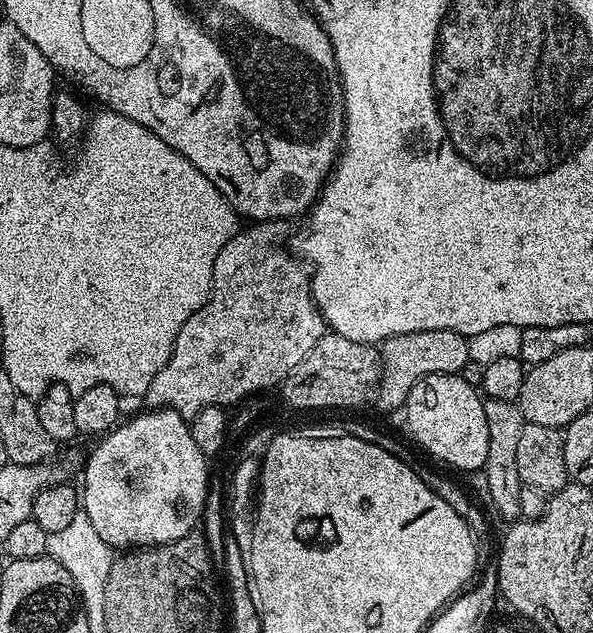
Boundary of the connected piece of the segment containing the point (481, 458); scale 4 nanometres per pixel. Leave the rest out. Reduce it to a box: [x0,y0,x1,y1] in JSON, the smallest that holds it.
[404,373,488,470]

